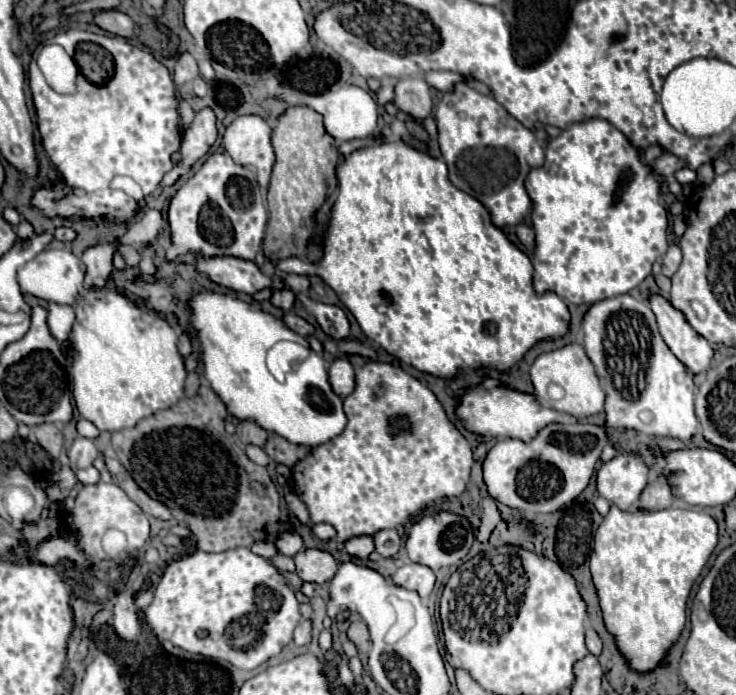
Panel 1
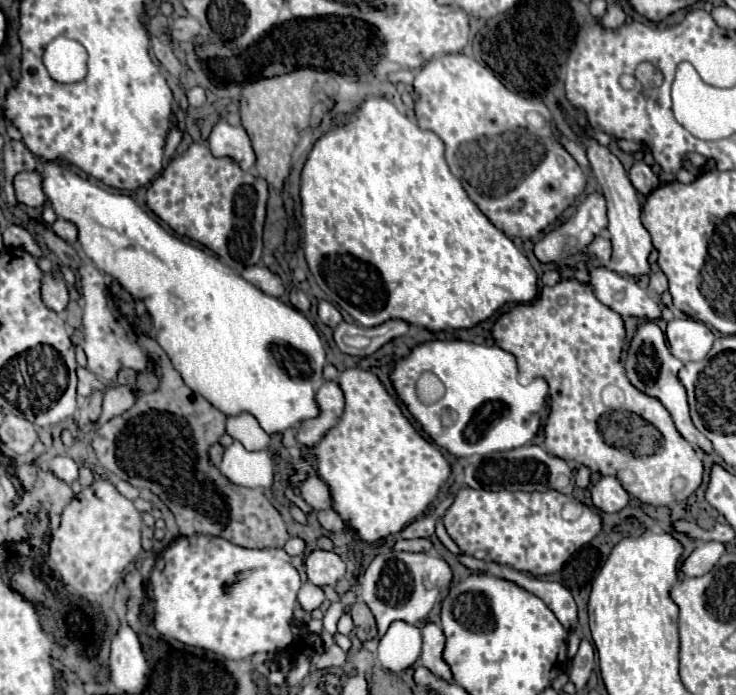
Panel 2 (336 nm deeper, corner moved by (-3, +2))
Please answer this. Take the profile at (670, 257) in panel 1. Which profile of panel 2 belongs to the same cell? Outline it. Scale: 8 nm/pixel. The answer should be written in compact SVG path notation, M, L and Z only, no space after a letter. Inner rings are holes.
M661 271L651 273L651 281L649 281L649 285L647 285L647 291L649 291L649 293L663 295L663 293L667 291L667 277L665 277Z

